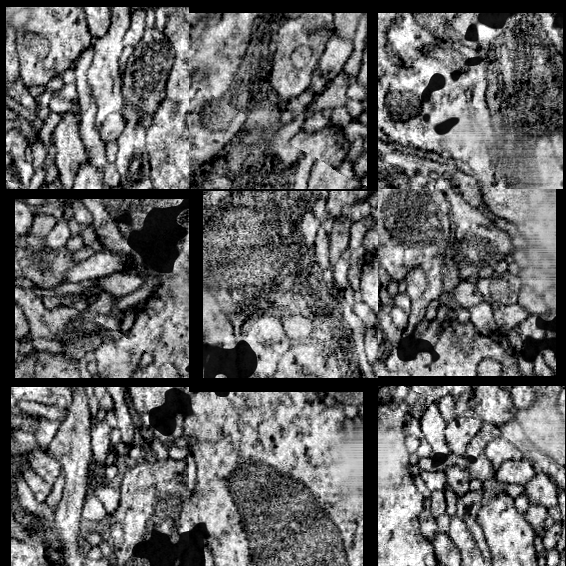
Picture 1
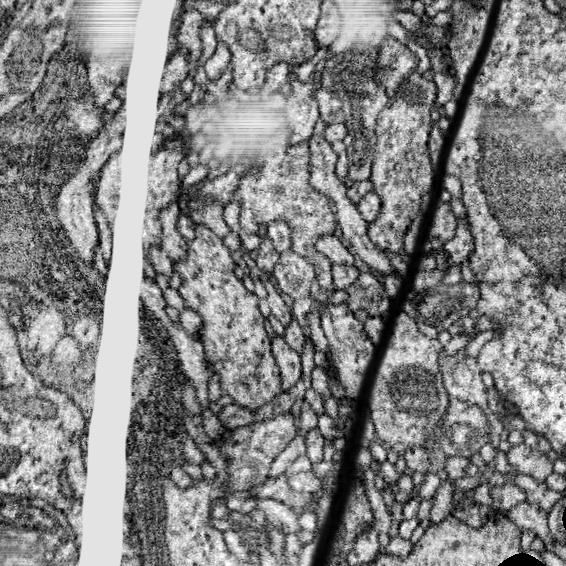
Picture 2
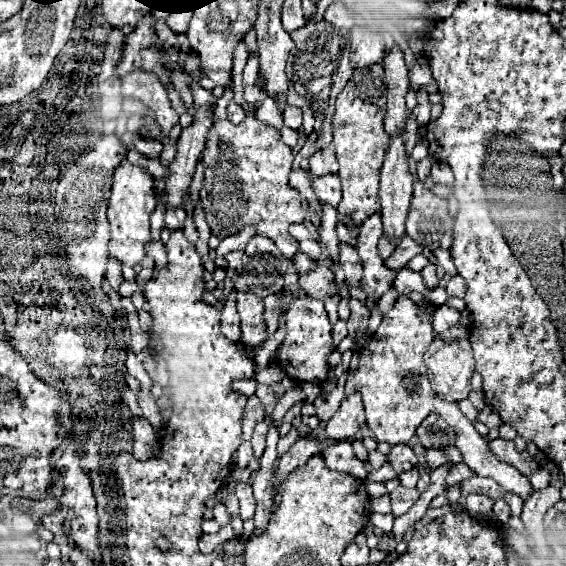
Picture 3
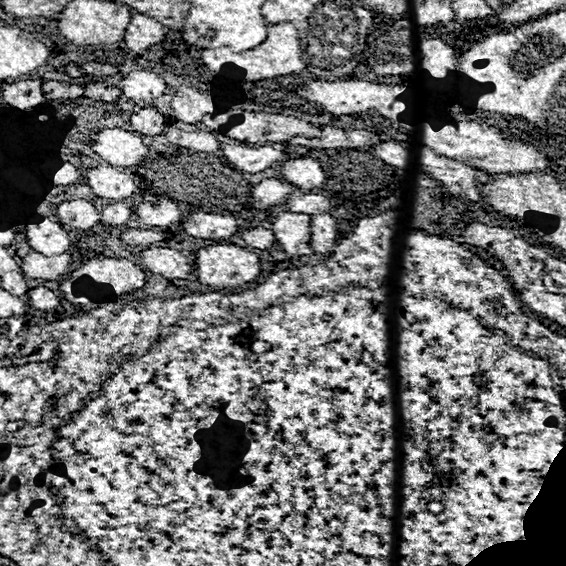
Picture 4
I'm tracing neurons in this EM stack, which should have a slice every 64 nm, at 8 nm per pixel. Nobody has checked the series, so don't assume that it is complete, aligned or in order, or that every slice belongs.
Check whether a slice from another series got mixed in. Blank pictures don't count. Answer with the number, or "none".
4

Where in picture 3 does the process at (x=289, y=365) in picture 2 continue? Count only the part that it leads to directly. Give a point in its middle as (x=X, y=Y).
(x=230, y=321)

